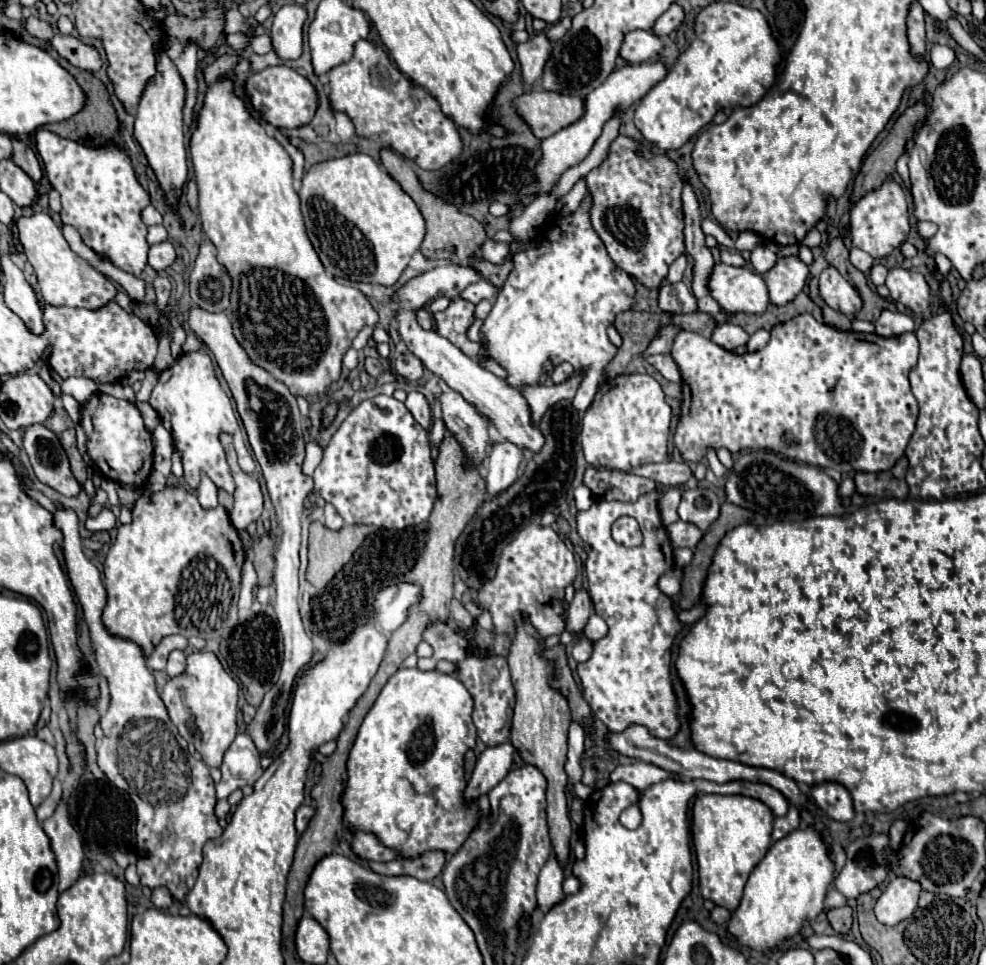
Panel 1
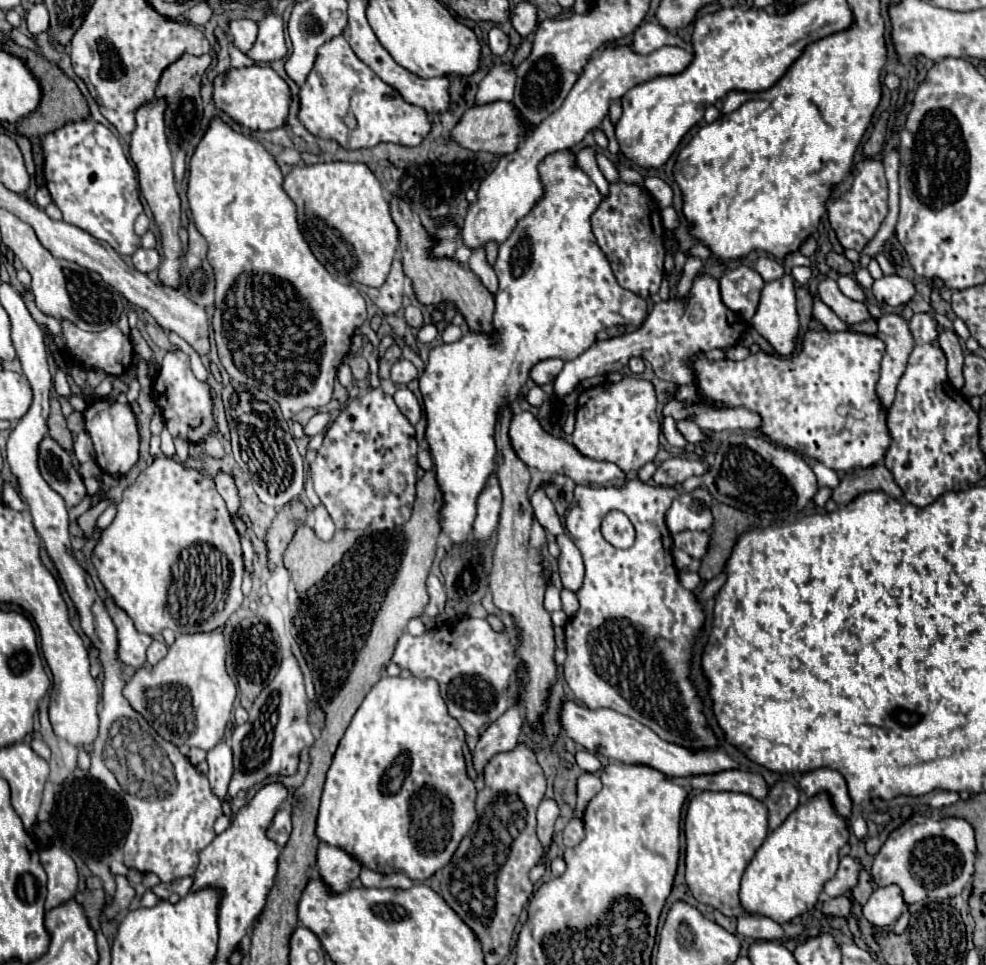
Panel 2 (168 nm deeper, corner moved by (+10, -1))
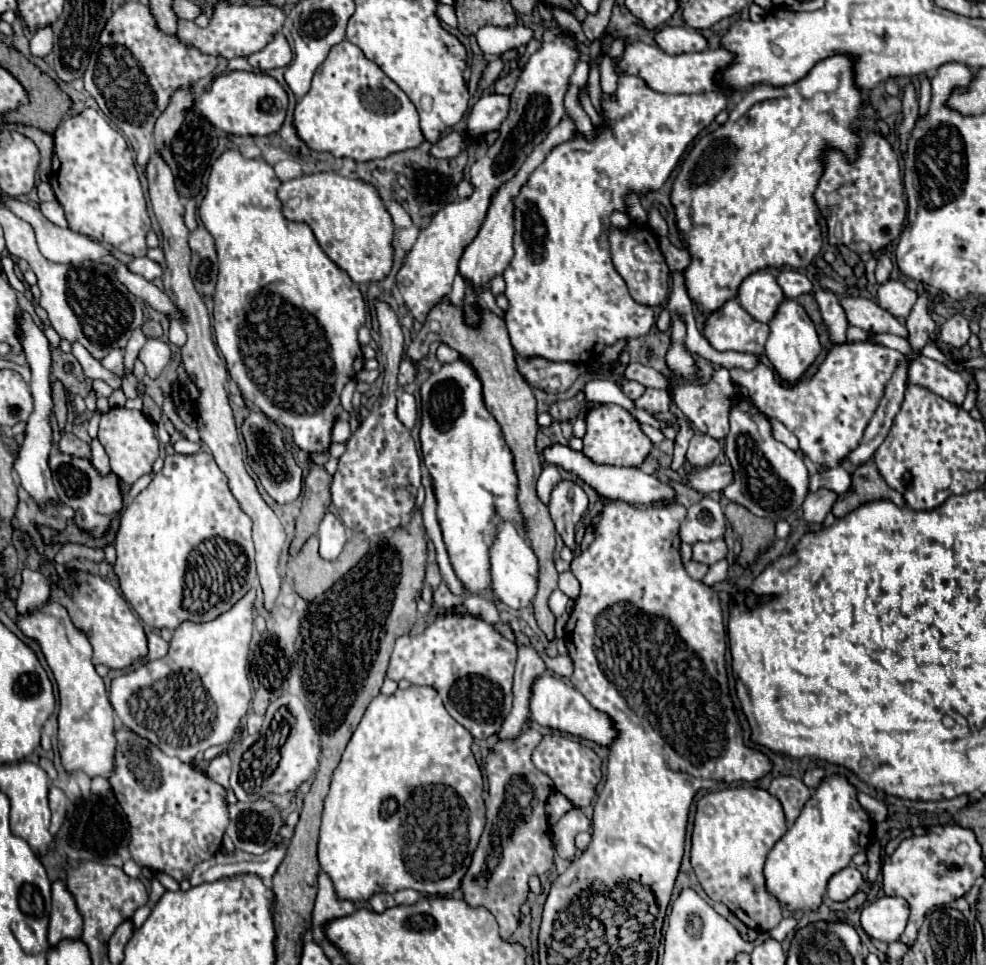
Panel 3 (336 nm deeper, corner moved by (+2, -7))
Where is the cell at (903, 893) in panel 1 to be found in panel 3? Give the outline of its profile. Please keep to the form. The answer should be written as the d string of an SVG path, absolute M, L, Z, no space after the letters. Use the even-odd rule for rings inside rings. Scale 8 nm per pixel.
M882 896L862 908L860 924L864 932L880 942L894 942L908 922L908 904L900 896Z

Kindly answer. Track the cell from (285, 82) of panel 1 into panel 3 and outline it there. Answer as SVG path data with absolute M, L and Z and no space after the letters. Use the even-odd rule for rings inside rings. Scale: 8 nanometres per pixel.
M224 72L216 76L200 96L196 96L190 110L232 136L268 136L280 130L286 108L288 96L272 76L264 72Z

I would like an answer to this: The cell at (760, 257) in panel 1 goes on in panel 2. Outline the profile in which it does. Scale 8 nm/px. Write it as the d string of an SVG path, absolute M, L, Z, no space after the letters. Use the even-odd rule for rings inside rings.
M762 256L762 258L758 258L758 260L754 262L754 270L762 276L764 282L774 280L774 278L780 278L780 276L784 274L784 266L782 266L778 260L770 258L770 256Z

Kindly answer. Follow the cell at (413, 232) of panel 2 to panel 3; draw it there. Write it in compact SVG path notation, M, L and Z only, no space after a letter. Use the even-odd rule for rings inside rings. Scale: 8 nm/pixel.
M442 300L438 304L428 320L424 322L422 330L416 334L414 342L408 348L408 360L418 362L420 358L426 356L428 346L432 342L444 342L452 350L460 354L460 358L472 366L476 372L478 380L482 382L482 394L484 394L484 404L490 410L490 414L496 418L496 422L502 428L502 434L514 452L514 464L520 480L518 488L518 502L522 504L522 514L526 516L526 536L530 540L530 546L534 548L534 554L538 556L540 562L540 578L538 578L538 594L534 598L534 616L538 620L538 626L548 638L554 638L554 614L548 608L548 598L554 592L554 546L556 546L556 530L554 522L550 518L550 512L544 502L536 496L536 480L542 472L542 462L536 452L536 434L538 434L538 424L536 424L536 398L532 394L532 388L526 384L526 380L520 376L514 364L514 348L508 338L508 330L504 320L494 316L488 310L482 312L482 324L480 328L466 328L462 320L462 308L454 308L448 300Z

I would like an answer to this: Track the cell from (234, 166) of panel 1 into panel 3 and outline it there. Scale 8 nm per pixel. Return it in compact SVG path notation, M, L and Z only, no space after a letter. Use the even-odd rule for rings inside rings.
M228 150L224 152L212 166L210 178L208 178L208 192L200 204L200 218L206 230L214 236L216 240L216 250L218 250L218 262L220 262L220 272L218 272L218 282L216 282L216 292L214 292L214 336L216 336L216 346L226 358L226 368L230 378L238 384L244 400L254 402L266 416L270 416L276 424L290 428L292 432L292 442L308 452L328 452L332 444L332 426L336 422L336 408L340 406L340 394L346 382L350 382L362 368L364 368L364 356L358 344L358 330L366 324L366 302L356 288L356 284L350 280L350 276L340 270L320 248L314 232L310 230L308 224L304 222L290 222L282 216L282 204L276 196L276 190L280 186L280 180L274 174L274 168L266 164L264 160L246 160L242 158L240 152Z

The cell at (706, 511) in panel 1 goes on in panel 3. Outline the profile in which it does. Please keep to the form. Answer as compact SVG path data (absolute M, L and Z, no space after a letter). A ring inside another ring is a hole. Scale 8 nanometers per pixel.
M702 498L688 508L686 520L680 526L680 540L688 544L710 542L722 538L726 532L726 518L722 506L712 498Z

